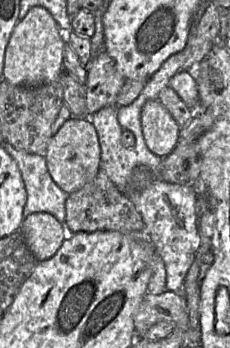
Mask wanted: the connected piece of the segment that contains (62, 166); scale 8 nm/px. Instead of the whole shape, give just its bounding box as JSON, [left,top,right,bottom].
[46,117,101,194]

